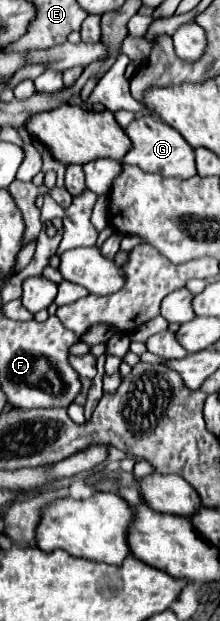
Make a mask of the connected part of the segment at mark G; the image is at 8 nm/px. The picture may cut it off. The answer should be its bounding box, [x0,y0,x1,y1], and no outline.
[122,115,196,177]

